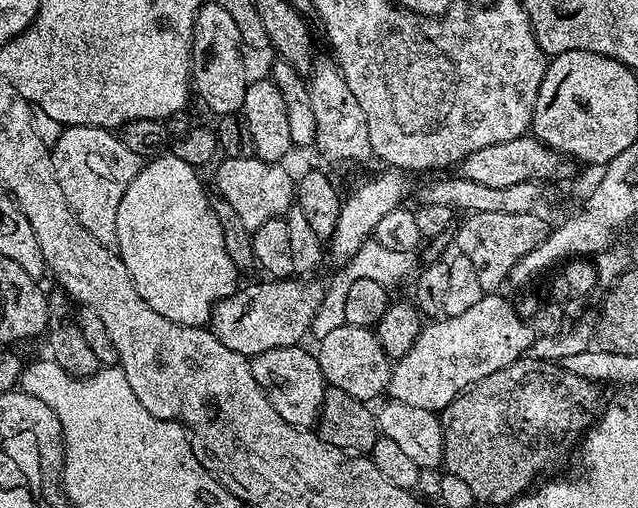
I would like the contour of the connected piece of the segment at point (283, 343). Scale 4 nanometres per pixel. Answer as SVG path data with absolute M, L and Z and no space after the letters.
M287 277L282 286L274 281L240 286L215 307L209 330L219 338L221 345L254 357L269 349L293 347L304 342L307 330L323 303L323 287L319 283L302 283L296 277Z

